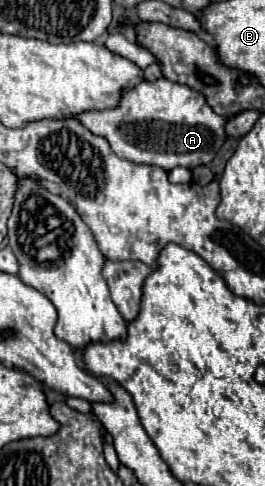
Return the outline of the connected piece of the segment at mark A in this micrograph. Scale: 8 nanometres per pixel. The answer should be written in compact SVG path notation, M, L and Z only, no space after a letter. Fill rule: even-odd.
M166 78L140 82L122 94L118 108L102 112L84 112L76 116L92 134L104 136L112 150L130 162L152 164L170 172L176 166L194 170L214 160L226 142L226 118L216 114L202 92Z

